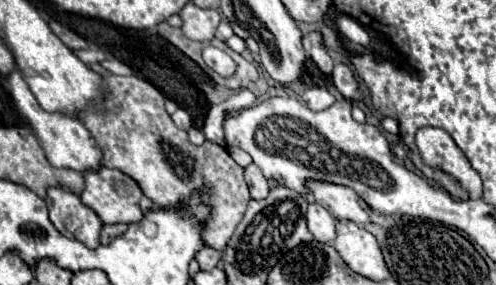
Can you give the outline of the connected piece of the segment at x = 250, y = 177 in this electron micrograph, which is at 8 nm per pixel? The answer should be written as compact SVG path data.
M249 164L245 168L245 182L247 182L249 190L251 190L251 198L259 200L259 198L267 196L269 182L267 182L267 178L261 174L261 170L255 164Z

